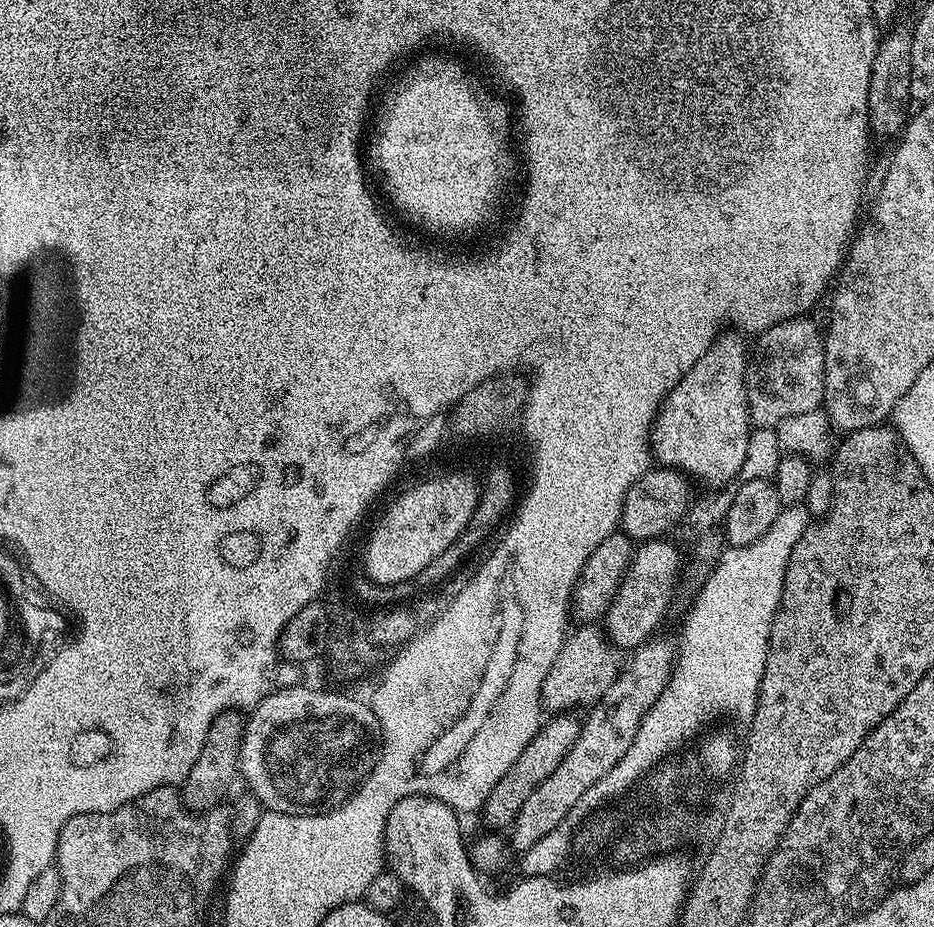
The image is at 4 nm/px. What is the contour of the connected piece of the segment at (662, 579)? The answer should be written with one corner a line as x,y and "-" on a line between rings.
661,538
658,540
643,541
632,553
632,564
626,570
626,578
614,598
608,613
602,618
602,627
608,634
608,639
612,642
612,647
617,650
635,650
640,648
647,640
657,635
660,623
664,620
664,615
668,612
668,607
672,604
672,599
676,596
676,583
682,580
682,569
685,567
685,557
680,557
680,552
671,544
671,539

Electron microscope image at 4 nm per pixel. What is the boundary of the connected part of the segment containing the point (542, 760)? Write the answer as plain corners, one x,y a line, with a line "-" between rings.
562,712
551,717
552,721
545,723
537,732
535,738
526,746
526,750
522,750
522,754
518,754
518,762
514,762
514,766
510,766
510,770
506,770
506,775
498,782
498,786
494,786
494,790
490,790
490,798
486,798
482,809
482,817
484,816
484,824
489,833
500,834
511,829
514,818
518,818
518,810
522,810
526,798
530,798
531,792
541,784
545,778
550,778
550,774
554,774
554,769
562,762
562,758
566,758
566,754
570,754
570,746
574,746
574,742
578,742
578,734
582,723
579,715
572,712

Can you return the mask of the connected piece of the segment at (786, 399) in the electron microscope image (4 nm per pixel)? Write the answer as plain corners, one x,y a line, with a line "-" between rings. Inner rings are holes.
803,316
788,319
770,327
757,337
757,344
751,349
744,385
747,386
747,406
753,425
757,428
775,429
782,420
817,411
824,401
825,394
825,352
823,333
810,320

